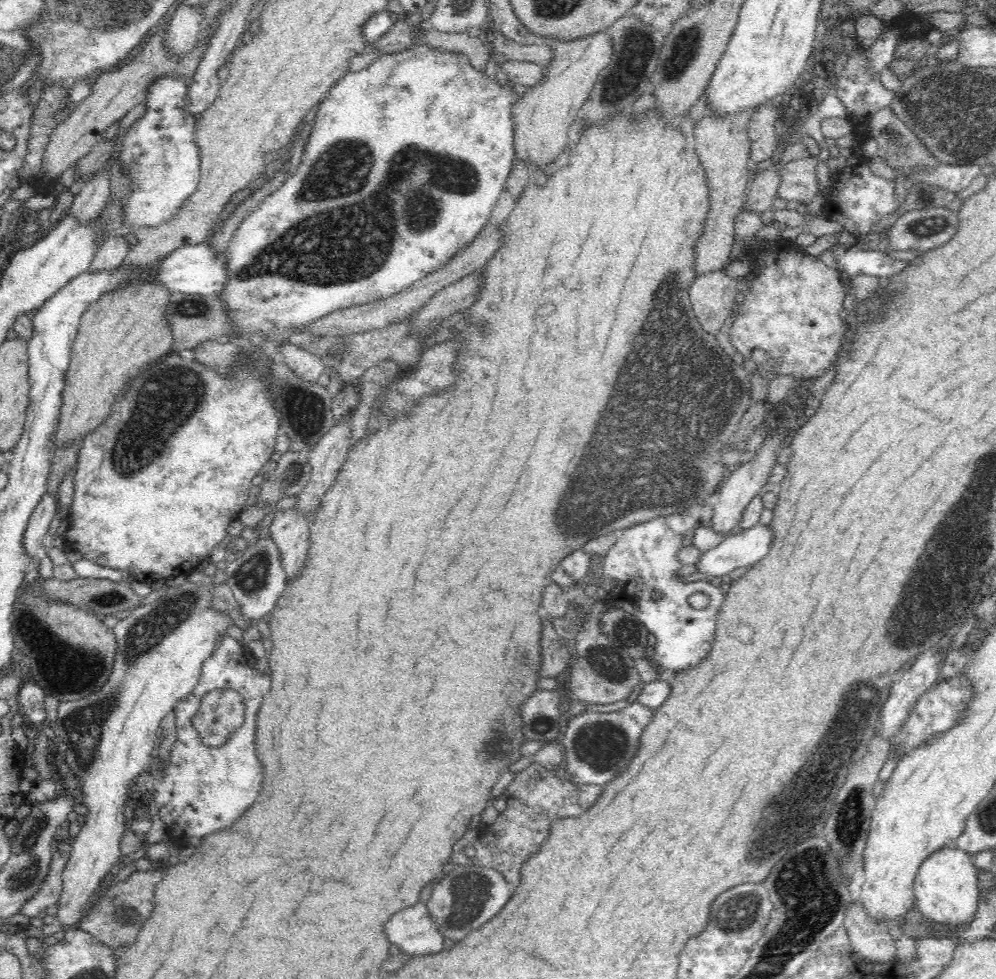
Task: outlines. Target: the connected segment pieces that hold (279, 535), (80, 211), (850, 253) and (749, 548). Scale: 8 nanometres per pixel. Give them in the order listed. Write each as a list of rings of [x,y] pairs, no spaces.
[[[292,507],[277,511],[269,529],[274,543],[280,549],[286,582],[301,573],[310,548],[310,525],[312,520]]]
[[[110,164],[91,174],[80,192],[74,196],[70,213],[76,219],[85,223],[102,214],[110,196]]]
[[[836,244],[834,246],[833,252],[836,262],[837,268],[841,272],[845,272],[849,278],[854,278],[854,276],[858,276],[858,274],[868,274],[870,276],[878,276],[881,280],[904,270],[906,265],[904,261],[900,261],[897,259],[892,259],[890,255],[887,255],[886,252],[876,252],[876,250],[856,250],[856,248],[840,248],[840,244]]]
[[[766,525],[736,530],[718,546],[703,552],[695,565],[704,574],[721,577],[736,568],[747,568],[762,560],[769,553],[772,543],[773,532]]]

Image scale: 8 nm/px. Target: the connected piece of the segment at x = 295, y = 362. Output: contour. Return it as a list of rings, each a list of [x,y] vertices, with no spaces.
[[[283,343],[279,346],[279,350],[281,350],[282,362],[296,375],[309,380],[309,382],[325,381],[325,367],[318,356],[290,343]]]

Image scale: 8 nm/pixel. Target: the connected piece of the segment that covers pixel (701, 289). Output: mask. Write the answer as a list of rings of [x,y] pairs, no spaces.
[[[723,271],[708,272],[702,274],[702,276],[695,277],[692,286],[689,288],[689,299],[704,331],[712,335],[720,332],[733,310],[736,293],[738,292],[736,283],[740,279],[740,277],[730,278]]]

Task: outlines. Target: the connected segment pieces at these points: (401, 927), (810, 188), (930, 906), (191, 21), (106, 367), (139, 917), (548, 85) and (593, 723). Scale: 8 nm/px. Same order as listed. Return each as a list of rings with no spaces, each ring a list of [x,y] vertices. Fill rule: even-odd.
[[[416,903],[402,912],[396,912],[384,926],[384,934],[388,936],[388,940],[392,944],[398,944],[400,952],[414,955],[430,955],[436,954],[443,950],[444,937],[442,933],[436,928],[433,918],[427,910],[424,903]]]
[[[808,154],[783,165],[777,195],[786,201],[798,200],[809,204],[819,187],[816,178],[817,162],[818,157]]]
[[[946,846],[942,850],[934,851],[918,870],[914,882],[915,904],[919,911],[932,922],[948,926],[940,931],[959,931],[973,918],[978,908],[979,872],[971,862],[971,854],[956,848]]]
[[[179,2],[166,24],[167,31],[163,40],[163,45],[171,56],[184,56],[196,48],[202,22],[204,22],[204,13],[201,5]]]
[[[151,278],[149,280],[138,280],[138,282],[132,282],[132,284],[126,284],[124,288],[116,288],[116,290],[112,290],[112,292],[102,294],[102,296],[100,296],[94,304],[90,304],[90,308],[86,308],[83,312],[83,315],[81,316],[81,324],[79,325],[77,336],[71,351],[72,358],[70,360],[70,367],[66,372],[66,388],[64,388],[64,392],[62,394],[62,412],[60,412],[58,426],[54,433],[54,452],[56,449],[60,448],[62,444],[72,444],[74,440],[80,440],[80,438],[83,439],[85,436],[88,436],[90,432],[94,432],[94,428],[98,428],[98,426],[102,424],[108,416],[110,416],[114,404],[123,395],[123,392],[128,387],[133,375],[149,366],[150,363],[158,357],[172,353],[174,338],[172,335],[172,329],[170,329],[170,323],[168,323],[165,318],[165,310],[170,302],[171,294],[171,290],[164,288],[159,282],[157,282],[157,280],[151,280]]]
[[[162,867],[130,874],[124,882],[110,887],[102,898],[85,912],[85,915],[78,921],[78,928],[89,932],[98,943],[110,949],[130,944],[134,938],[137,938],[140,929],[143,924],[146,924],[153,911],[155,889],[162,882],[163,874]]]
[[[605,30],[584,36],[584,38],[574,40],[552,38],[546,42],[553,50],[553,59],[547,64],[546,74],[536,84],[522,89],[518,100],[512,107],[512,120],[516,125],[516,130],[514,130],[516,152],[522,160],[526,158],[538,166],[552,162],[568,146],[566,144],[568,142],[568,130],[570,130],[572,122],[576,120],[576,114],[582,108],[582,104],[588,100],[588,94],[592,92],[597,76],[604,67],[609,66],[612,53],[614,53],[610,35]]]
[[[635,701],[614,712],[589,710],[569,716],[564,736],[561,737],[568,779],[576,785],[608,784],[637,753],[642,731],[650,724],[652,714],[652,708]]]

